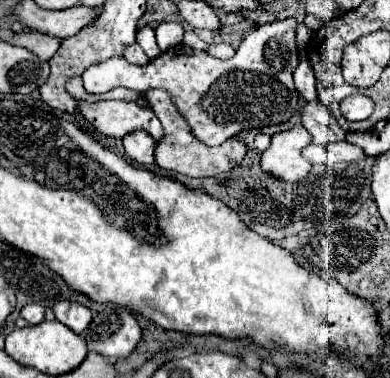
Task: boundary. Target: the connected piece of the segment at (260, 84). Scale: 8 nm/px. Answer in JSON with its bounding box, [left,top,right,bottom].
[83,17,299,145]

